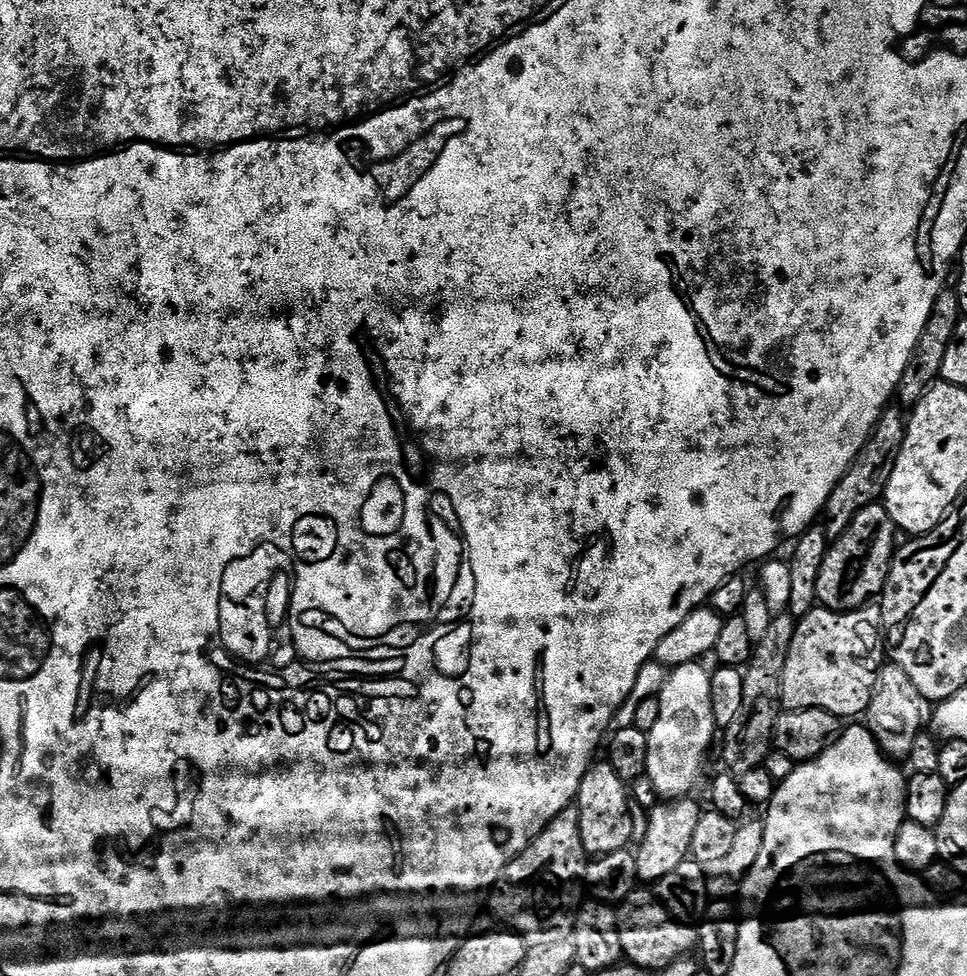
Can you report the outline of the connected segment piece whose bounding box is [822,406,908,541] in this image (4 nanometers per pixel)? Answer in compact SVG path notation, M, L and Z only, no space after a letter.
M900 406L885 408L878 422L872 427L872 433L868 435L868 440L862 446L862 450L856 455L854 462L838 482L838 486L834 486L826 502L822 513L822 527L829 541L837 540L848 529L850 522L854 522L859 512L866 510L866 506L877 503L883 497L890 474L894 474L894 462L898 458L907 432L905 409Z

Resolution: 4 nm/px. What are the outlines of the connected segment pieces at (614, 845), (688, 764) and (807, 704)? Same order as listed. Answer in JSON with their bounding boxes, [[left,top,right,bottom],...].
[[574,762,633,857],[647,663,718,798],[782,606,886,718]]

